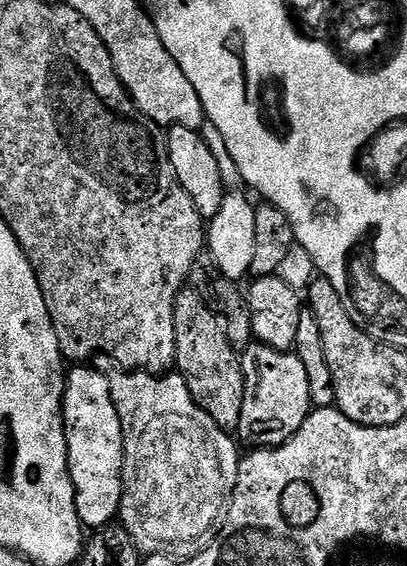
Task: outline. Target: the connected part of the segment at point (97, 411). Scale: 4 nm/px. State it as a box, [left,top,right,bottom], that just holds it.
[62,364,124,528]

